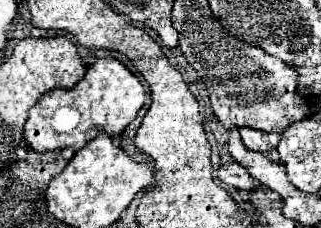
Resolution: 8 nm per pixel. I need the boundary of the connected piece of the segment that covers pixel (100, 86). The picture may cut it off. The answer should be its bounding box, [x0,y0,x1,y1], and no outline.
[24,58,146,152]

